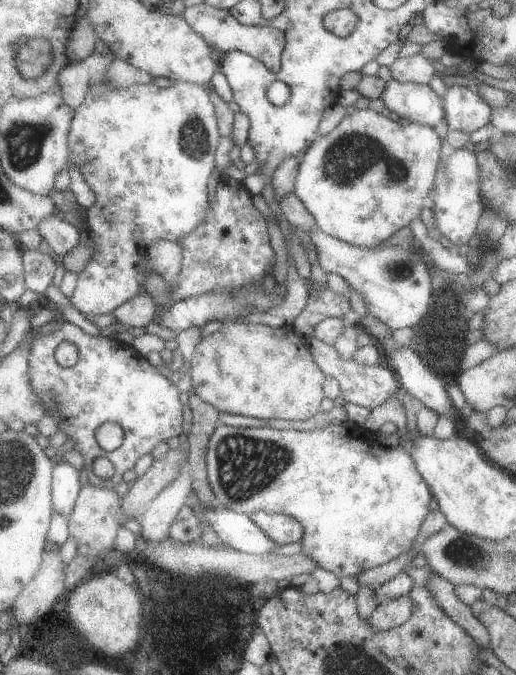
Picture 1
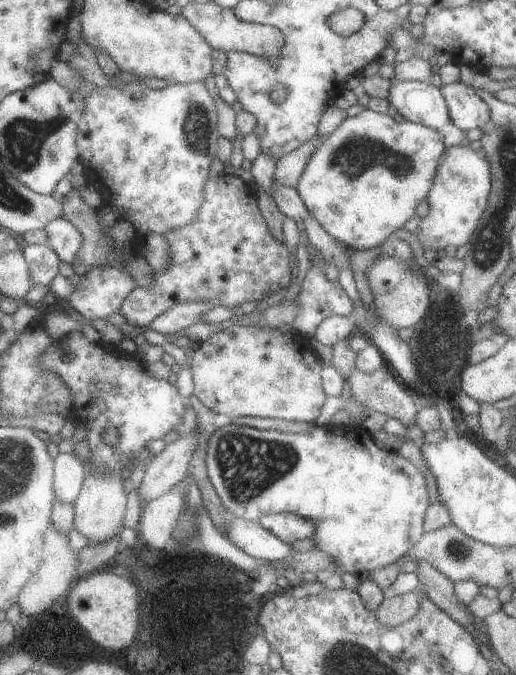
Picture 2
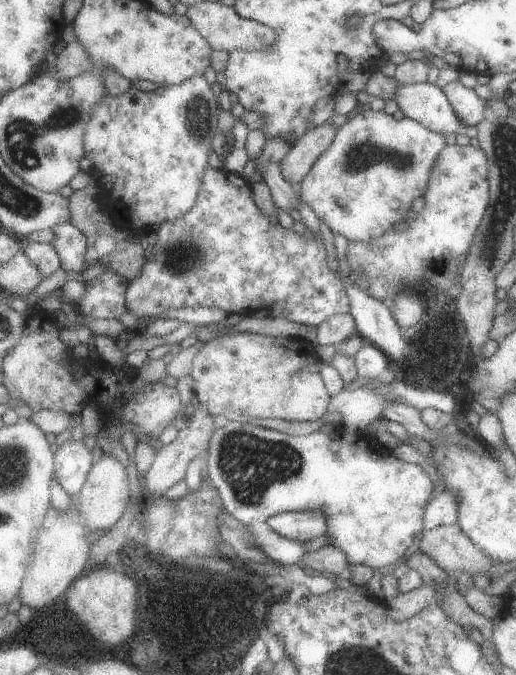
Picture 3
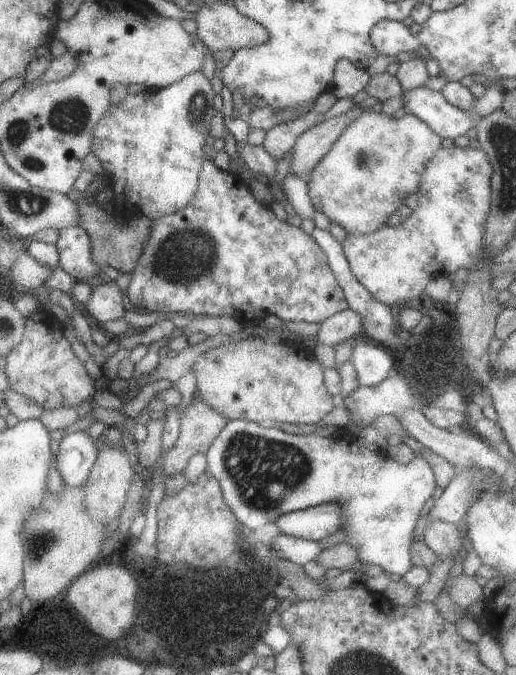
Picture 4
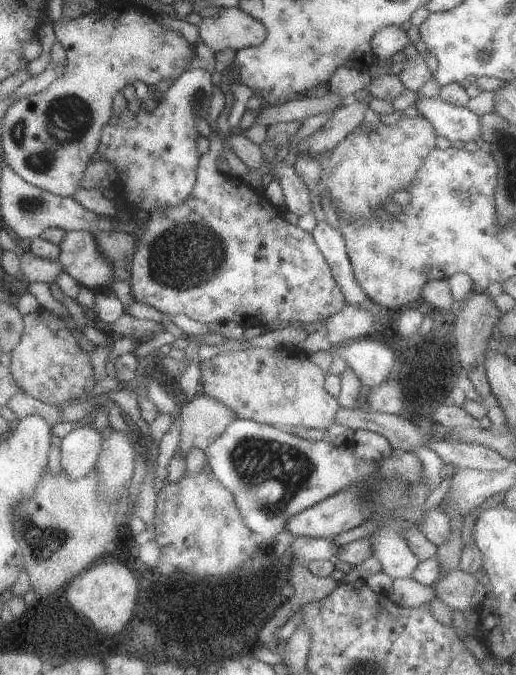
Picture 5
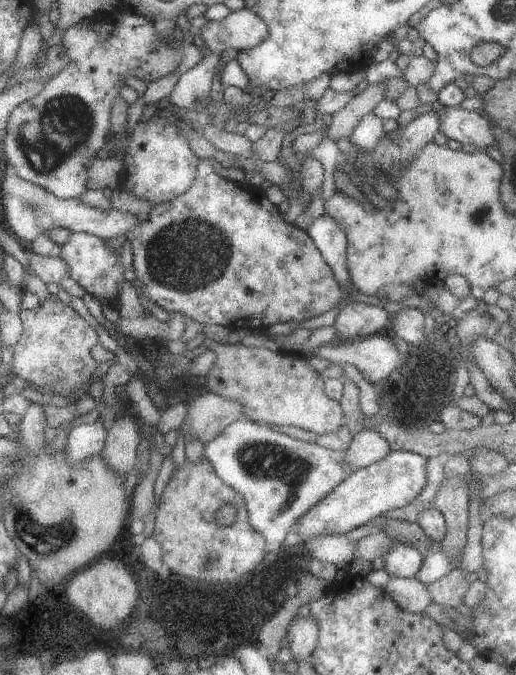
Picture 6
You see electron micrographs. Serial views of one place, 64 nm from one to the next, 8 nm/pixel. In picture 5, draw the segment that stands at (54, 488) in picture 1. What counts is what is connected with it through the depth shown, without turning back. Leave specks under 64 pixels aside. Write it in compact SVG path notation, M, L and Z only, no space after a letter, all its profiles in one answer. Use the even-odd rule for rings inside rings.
M92 425L72 429L59 444L61 472L74 481L88 473L95 464L101 446L101 436Z

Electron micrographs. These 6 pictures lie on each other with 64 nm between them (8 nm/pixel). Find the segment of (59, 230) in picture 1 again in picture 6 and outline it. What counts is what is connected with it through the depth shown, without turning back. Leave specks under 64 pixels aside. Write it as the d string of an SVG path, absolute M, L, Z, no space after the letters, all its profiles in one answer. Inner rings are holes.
M71 233L60 245L58 257L66 264L66 276L75 280L86 293L93 294L101 304L111 304L118 293L118 284L124 280L118 252L119 248L107 244L102 238L87 233Z

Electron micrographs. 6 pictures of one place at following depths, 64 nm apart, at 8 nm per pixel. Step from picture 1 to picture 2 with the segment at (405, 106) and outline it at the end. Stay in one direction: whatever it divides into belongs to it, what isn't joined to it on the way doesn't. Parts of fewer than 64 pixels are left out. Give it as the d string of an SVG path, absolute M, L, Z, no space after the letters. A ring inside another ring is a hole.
M393 80L386 100L406 121L419 123L442 133L451 127L440 89L430 82Z

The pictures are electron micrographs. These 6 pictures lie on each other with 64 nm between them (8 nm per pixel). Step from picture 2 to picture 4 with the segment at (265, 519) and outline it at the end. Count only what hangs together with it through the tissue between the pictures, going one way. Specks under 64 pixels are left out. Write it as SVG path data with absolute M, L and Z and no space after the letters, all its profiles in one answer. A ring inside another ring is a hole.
M323 503L306 509L278 516L274 524L279 532L308 541L320 538L340 530L340 507L335 503Z

